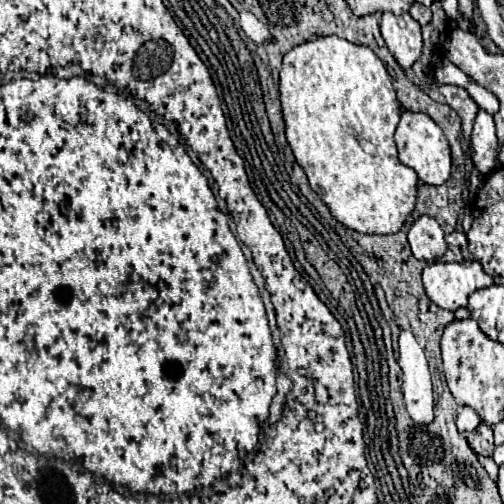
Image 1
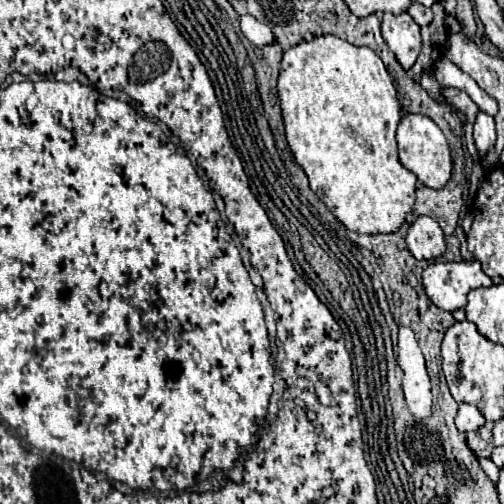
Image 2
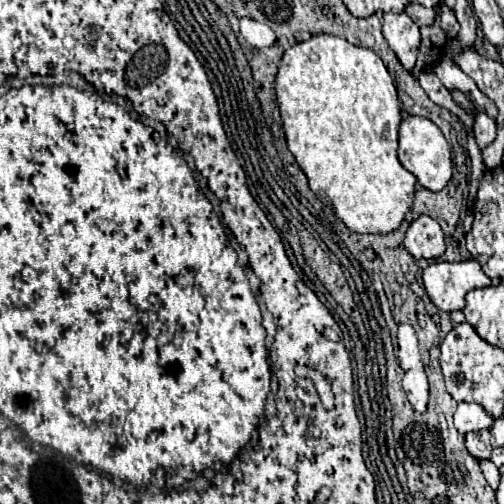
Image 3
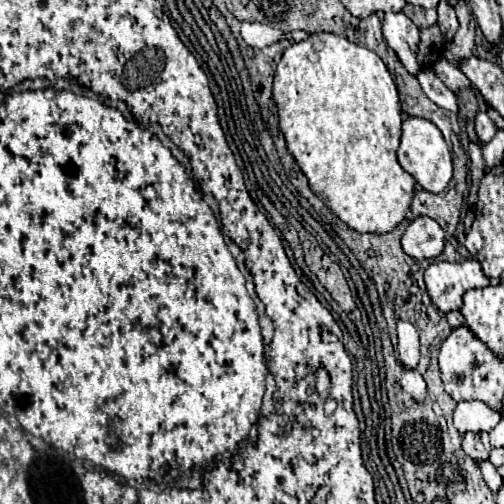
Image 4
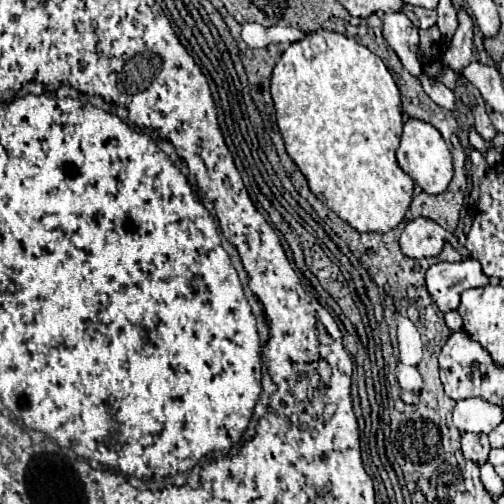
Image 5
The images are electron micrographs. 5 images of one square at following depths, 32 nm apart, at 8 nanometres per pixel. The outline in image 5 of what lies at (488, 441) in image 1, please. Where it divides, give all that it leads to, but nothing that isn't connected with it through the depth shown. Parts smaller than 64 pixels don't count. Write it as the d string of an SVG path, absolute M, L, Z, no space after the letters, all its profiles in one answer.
M462 434L462 454L466 460L472 460L476 464L484 464L490 452L488 436L486 434Z

